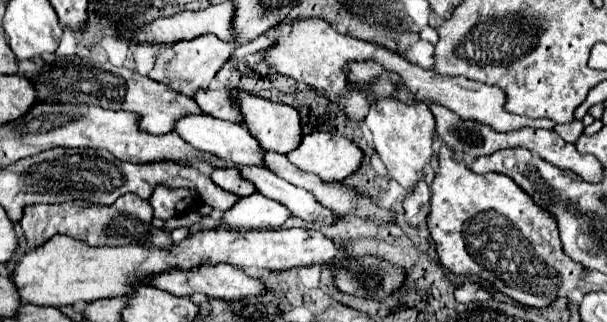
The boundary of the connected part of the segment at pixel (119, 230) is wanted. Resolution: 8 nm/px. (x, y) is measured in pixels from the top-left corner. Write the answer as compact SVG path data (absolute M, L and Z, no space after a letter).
M123 194L111 206L101 204L87 204L87 202L65 202L65 204L33 204L23 210L21 228L25 240L33 246L43 244L55 234L67 234L77 238L89 246L141 246L141 248L171 248L171 232L155 228L151 224L153 210L149 200L141 200L137 194Z

